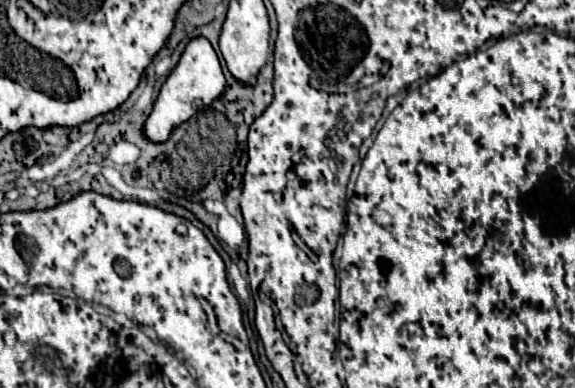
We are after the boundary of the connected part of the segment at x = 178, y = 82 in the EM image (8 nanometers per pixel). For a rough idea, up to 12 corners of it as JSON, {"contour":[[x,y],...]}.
{"contour":[[205,37],[187,43],[163,83],[143,133],[165,141],[173,127],[225,89]]}

